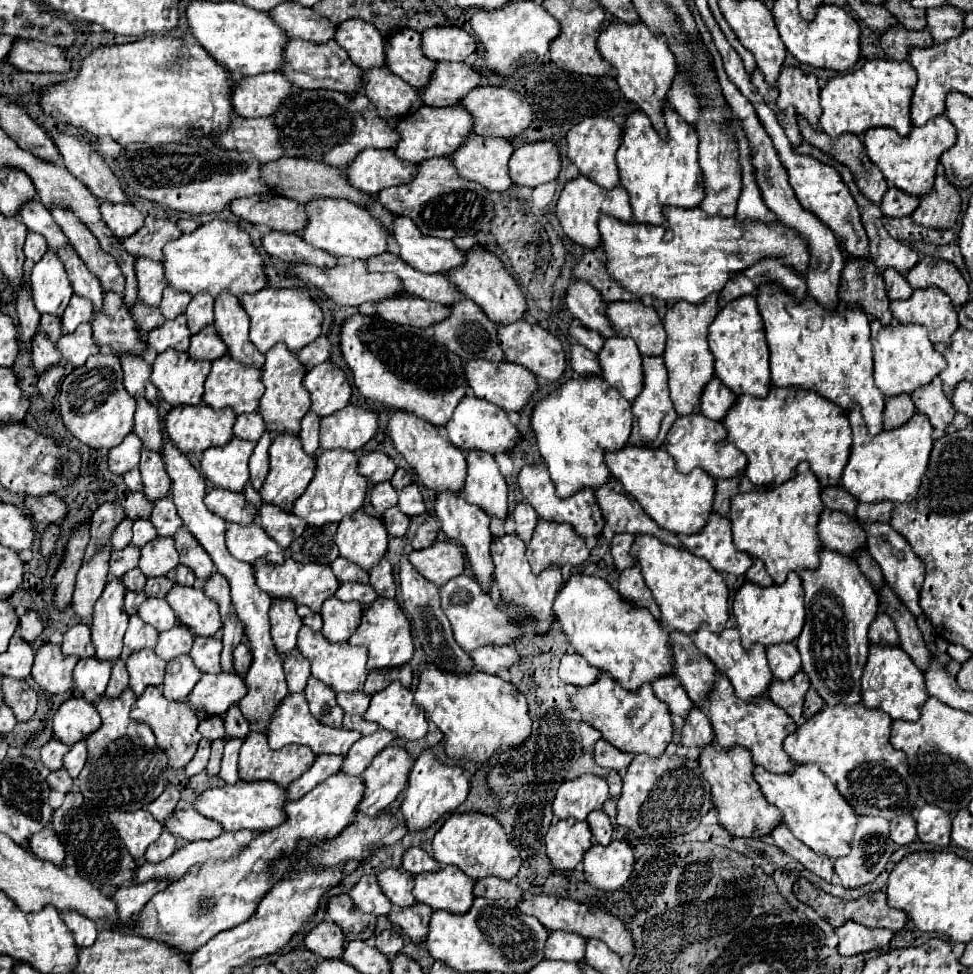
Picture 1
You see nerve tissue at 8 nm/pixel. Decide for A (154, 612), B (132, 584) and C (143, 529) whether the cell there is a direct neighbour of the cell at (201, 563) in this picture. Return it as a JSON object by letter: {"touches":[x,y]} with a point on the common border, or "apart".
{"A":"apart","B":"apart","C":"apart"}

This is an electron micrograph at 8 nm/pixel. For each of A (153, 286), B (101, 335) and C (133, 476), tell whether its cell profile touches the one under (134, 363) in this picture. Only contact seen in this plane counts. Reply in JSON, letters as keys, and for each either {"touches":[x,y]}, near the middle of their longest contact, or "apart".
{"A":"apart","B":{"touches":[130,353]},"C":"apart"}

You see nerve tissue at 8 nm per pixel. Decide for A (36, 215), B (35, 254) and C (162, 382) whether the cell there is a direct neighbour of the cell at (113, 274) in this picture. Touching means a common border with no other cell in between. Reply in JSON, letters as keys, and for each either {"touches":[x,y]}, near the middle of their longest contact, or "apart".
{"A":{"touches":[59,227]},"B":"apart","C":"apart"}

